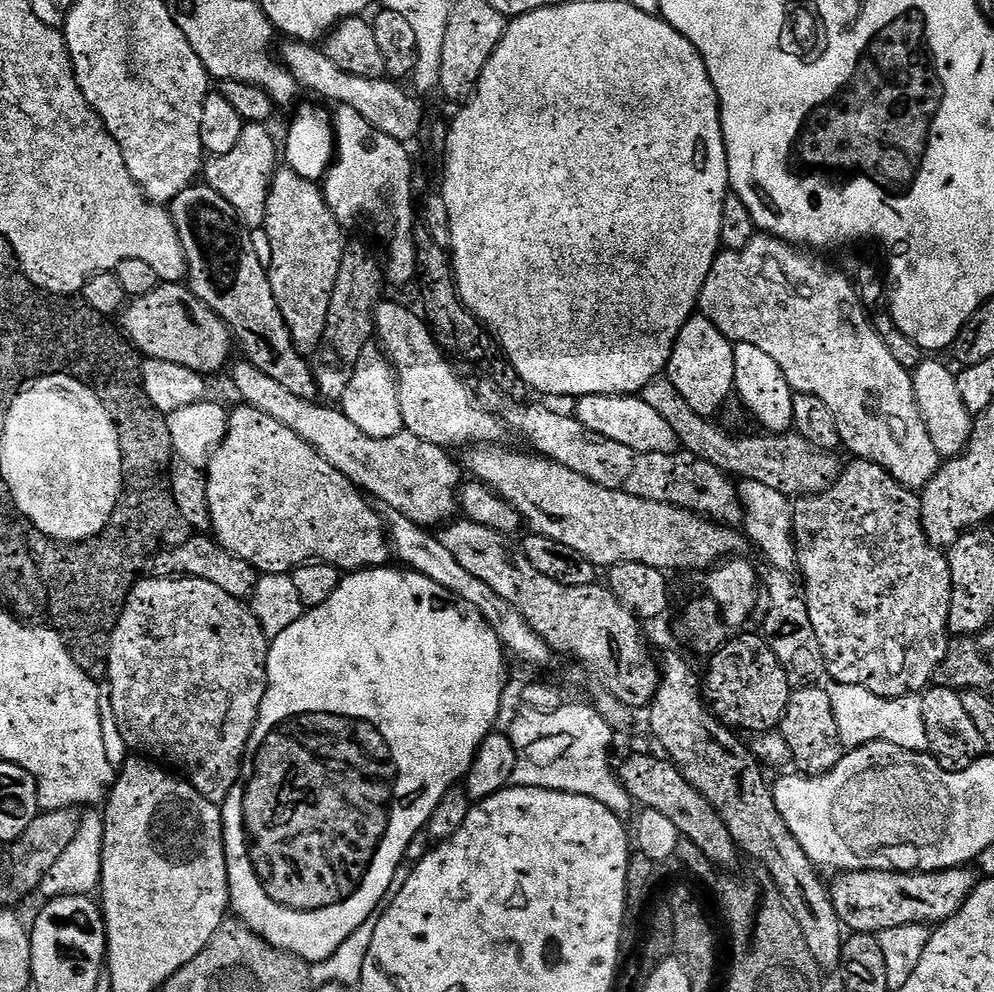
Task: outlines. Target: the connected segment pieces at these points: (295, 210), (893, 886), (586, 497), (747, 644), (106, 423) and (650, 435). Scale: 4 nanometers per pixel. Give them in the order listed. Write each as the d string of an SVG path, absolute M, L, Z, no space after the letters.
M287 166L281 167L272 177L263 228L273 244L268 281L282 310L282 318L288 324L297 350L315 353L326 330L334 284L338 282L338 270L346 251L345 229L324 201L321 185L298 178Z
M961 866L944 872L845 872L830 884L834 910L838 910L841 925L852 934L879 934L911 924L939 926L956 916L976 889L978 876L972 870Z
M473 447L468 456L471 475L510 502L535 535L554 538L554 542L578 550L578 554L601 569L612 568L618 562L642 562L661 570L681 568L684 572L696 572L699 568L711 570L744 552L745 537L735 527L715 524L707 516L685 508L606 490L606 486L598 486L590 478L582 478L582 474L574 474L574 470L566 470L566 466L542 455L504 447Z
M733 635L727 644L711 653L709 660L712 661L708 664L708 673L702 676L702 691L708 707L721 724L751 734L779 729L794 689L788 684L782 662L775 656L763 635Z
M73 376L68 380L44 380L44 384L36 384L36 388L12 408L8 440L4 440L4 476L12 483L12 492L16 492L20 508L24 508L44 532L64 536L64 540L80 540L80 536L92 536L92 532L107 520L122 487L115 425L96 391L84 392L84 383Z
M590 394L575 401L574 415L586 430L602 434L602 438L611 438L614 442L623 442L633 450L643 452L674 452L681 447L680 439L670 430L670 422L653 410L639 395L611 396L610 394Z

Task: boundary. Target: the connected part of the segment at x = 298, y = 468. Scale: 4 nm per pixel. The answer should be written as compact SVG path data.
M241 403L240 408L232 408L228 417L228 433L226 438L220 443L220 448L212 455L212 461L209 462L206 475L208 478L208 505L210 506L210 518L212 519L211 535L230 554L250 562L257 572L273 576L274 574L291 574L293 570L300 567L301 564L311 564L319 562L322 564L332 564L336 568L343 570L345 573L358 572L361 568L382 568L393 559L394 553L386 531L386 520L383 515L379 516L372 507L373 501L365 493L361 492L355 484L348 481L326 458L320 456L319 450L302 442L290 426L282 426L275 418L270 418L270 414L262 414L254 406Z

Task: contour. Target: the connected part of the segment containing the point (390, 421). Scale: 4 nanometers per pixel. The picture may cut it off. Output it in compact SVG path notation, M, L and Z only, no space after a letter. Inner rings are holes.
M375 343L368 344L366 350L362 350L358 370L354 370L354 378L350 378L350 386L346 386L346 394L338 404L346 418L350 418L350 422L354 422L362 434L370 434L370 438L394 438L394 434L404 431L396 369Z

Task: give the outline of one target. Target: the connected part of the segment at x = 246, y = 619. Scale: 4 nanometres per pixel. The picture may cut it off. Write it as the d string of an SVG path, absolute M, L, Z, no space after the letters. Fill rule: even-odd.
M144 578L137 581L135 587L132 588L128 601L124 604L124 610L112 632L111 648L108 651L106 687L112 692L114 718L118 722L118 730L122 730L122 738L133 753L139 754L157 765L175 770L191 784L194 790L198 790L198 794L202 794L202 798L206 798L212 804L223 805L230 790L240 780L240 769L244 766L244 757L248 755L248 743L260 717L262 698L268 689L270 637L262 630L251 607L245 601L226 594L226 590L218 590L218 586L214 586L214 582L189 578L149 579Z

